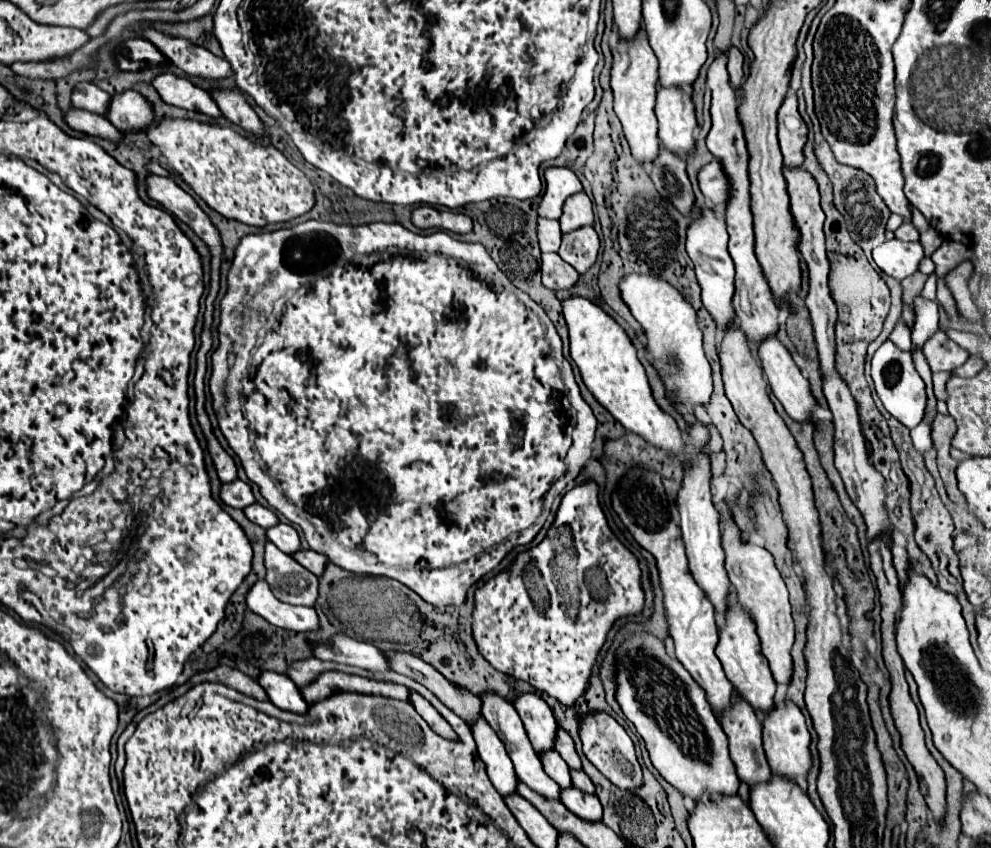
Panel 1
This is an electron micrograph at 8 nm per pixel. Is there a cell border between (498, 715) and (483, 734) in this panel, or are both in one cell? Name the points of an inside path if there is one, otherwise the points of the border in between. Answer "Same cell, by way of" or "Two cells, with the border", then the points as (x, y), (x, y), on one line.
Two cells, with the border (482, 717), (486, 719), (486, 722), (490, 724), (494, 732), (497, 732), (498, 738), (505, 744), (506, 752), (509, 752), (519, 781)

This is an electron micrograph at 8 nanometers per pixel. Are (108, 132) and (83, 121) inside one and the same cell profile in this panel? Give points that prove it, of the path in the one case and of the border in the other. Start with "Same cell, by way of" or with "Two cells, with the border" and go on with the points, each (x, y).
Same cell, by way of (96, 126)

